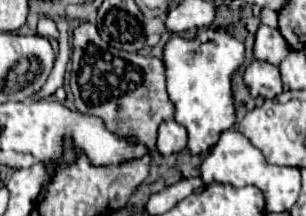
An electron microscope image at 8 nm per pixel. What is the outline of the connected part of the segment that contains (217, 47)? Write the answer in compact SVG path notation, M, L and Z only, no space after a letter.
M209 29L197 39L171 39L165 45L167 91L175 105L175 121L189 133L189 149L201 153L211 149L219 135L233 127L235 109L231 97L231 75L243 63L245 47L241 41L225 35L221 29Z

